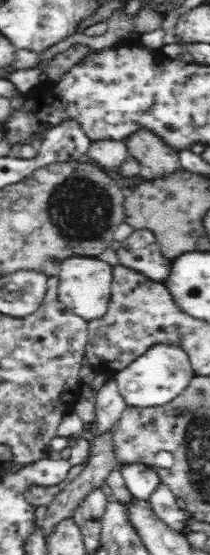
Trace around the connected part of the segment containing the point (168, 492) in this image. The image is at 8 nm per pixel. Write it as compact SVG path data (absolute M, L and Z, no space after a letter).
M160 481L159 486L150 494L149 501L150 505L153 506L153 512L159 518L164 519L164 522L168 526L174 527L174 530L183 532L189 524L190 516L186 513L186 510L179 508L176 497L174 491Z

